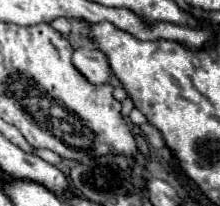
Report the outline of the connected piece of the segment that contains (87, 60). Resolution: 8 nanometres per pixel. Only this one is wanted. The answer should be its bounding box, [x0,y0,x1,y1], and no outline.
[73,47,111,85]

